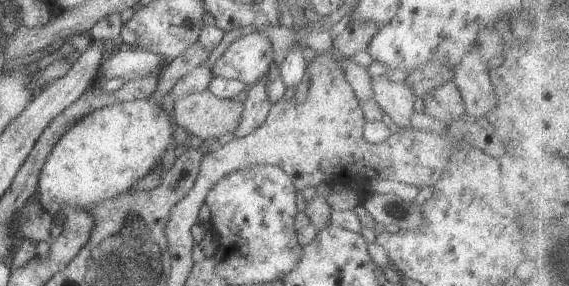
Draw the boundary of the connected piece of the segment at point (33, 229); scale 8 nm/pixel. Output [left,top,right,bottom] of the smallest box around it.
[17,194,52,242]

